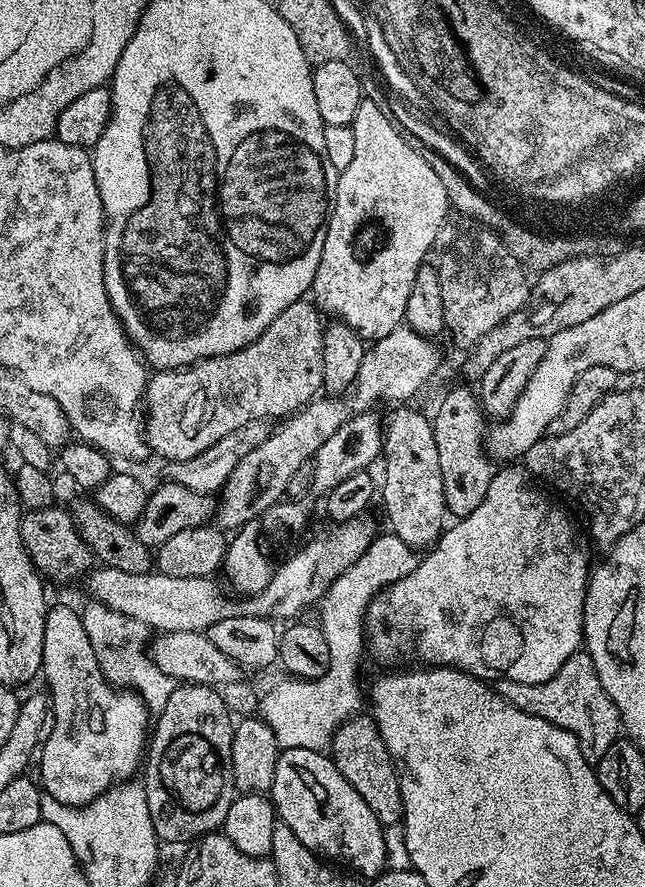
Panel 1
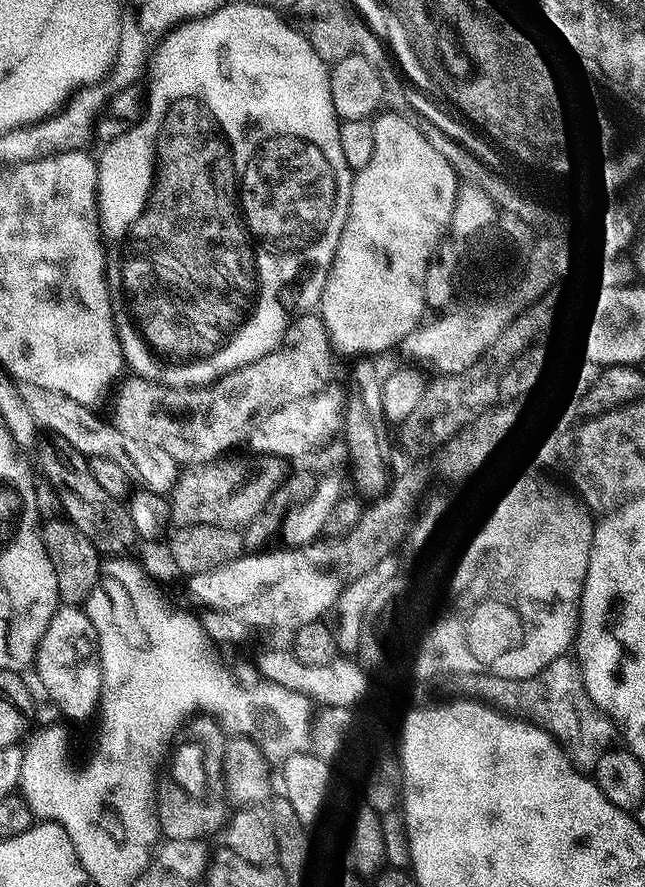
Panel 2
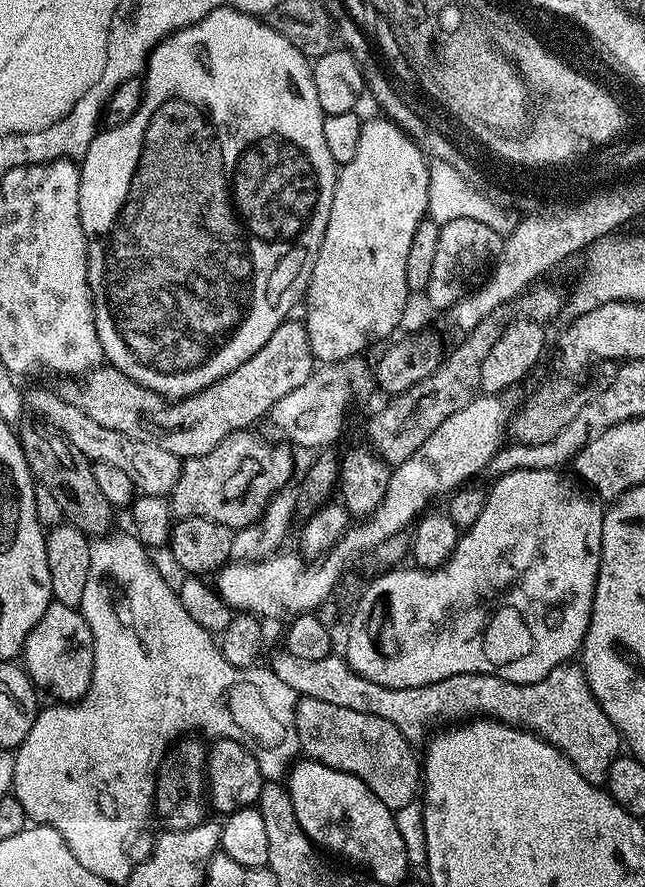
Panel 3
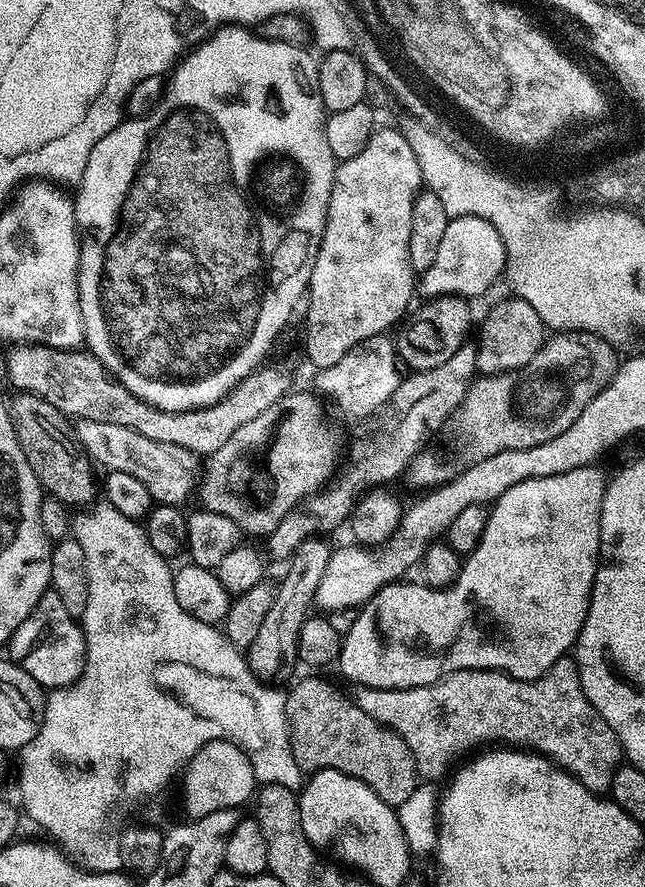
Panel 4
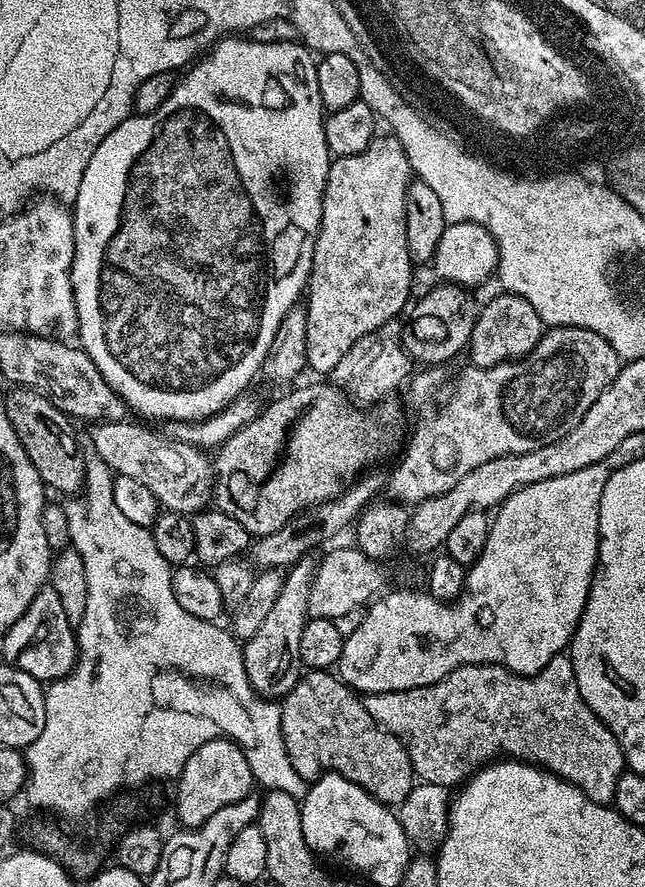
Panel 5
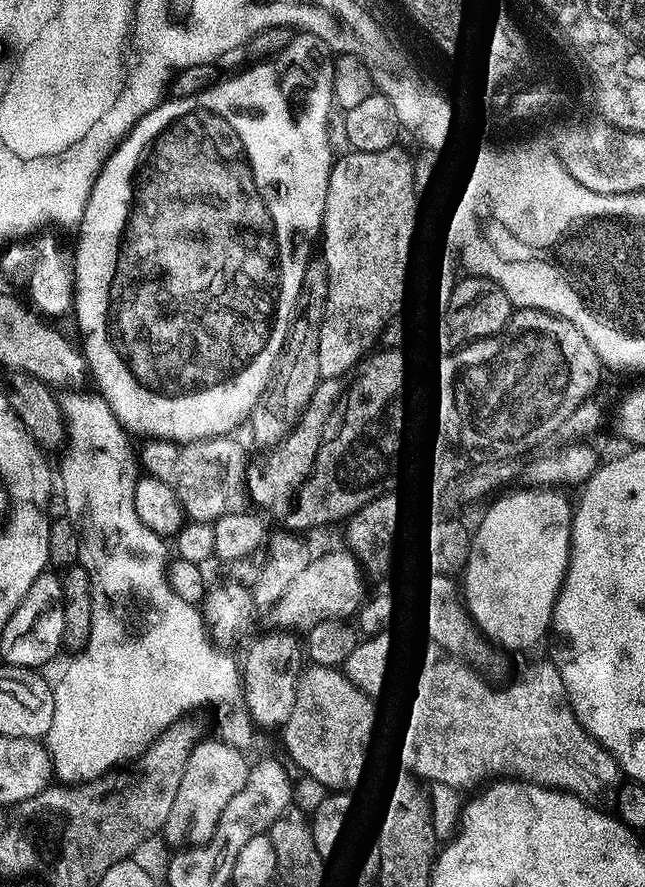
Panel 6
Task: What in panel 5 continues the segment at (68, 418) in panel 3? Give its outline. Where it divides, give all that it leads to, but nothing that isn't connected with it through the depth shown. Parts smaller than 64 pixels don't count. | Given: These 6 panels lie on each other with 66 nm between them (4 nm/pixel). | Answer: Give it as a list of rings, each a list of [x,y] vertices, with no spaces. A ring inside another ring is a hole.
[[[127,419],[100,422],[95,425],[92,432],[92,448],[95,459],[106,462],[106,466],[112,469],[116,476],[134,478],[154,494],[154,498],[161,509],[170,512],[183,512],[195,514],[203,512],[209,507],[210,497],[213,495],[214,464],[209,453],[202,448],[195,448],[189,444],[177,444],[163,435],[155,436],[140,424],[128,424]]]

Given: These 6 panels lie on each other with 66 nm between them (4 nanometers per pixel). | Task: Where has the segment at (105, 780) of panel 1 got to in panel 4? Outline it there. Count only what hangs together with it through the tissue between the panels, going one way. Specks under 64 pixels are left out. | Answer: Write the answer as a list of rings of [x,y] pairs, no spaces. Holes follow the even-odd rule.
[[[51,590],[42,594],[30,618],[26,618],[22,626],[18,626],[6,645],[6,651],[44,690],[69,688],[84,672],[86,642],[83,627],[78,623],[77,617],[68,613],[66,606],[62,606],[62,598],[58,598],[58,594]]]

